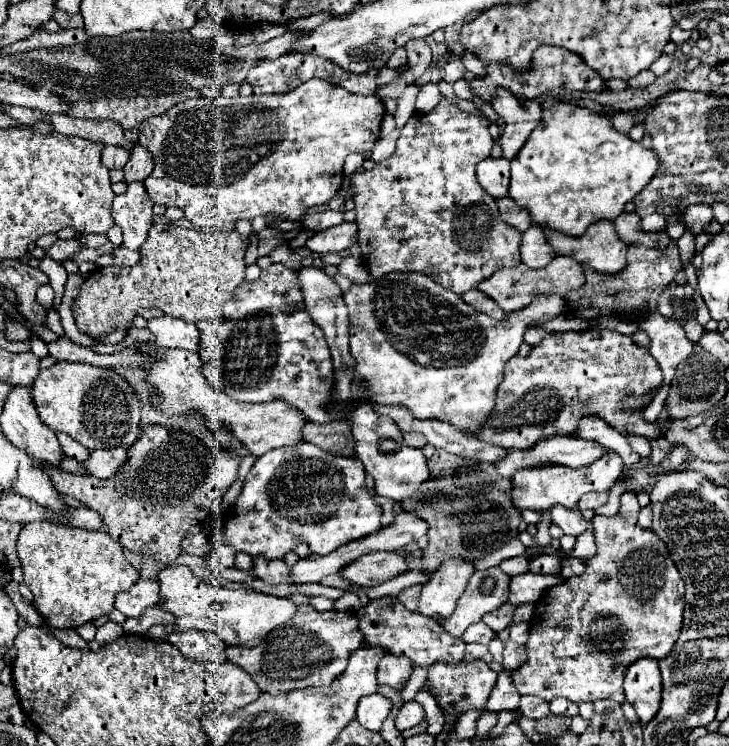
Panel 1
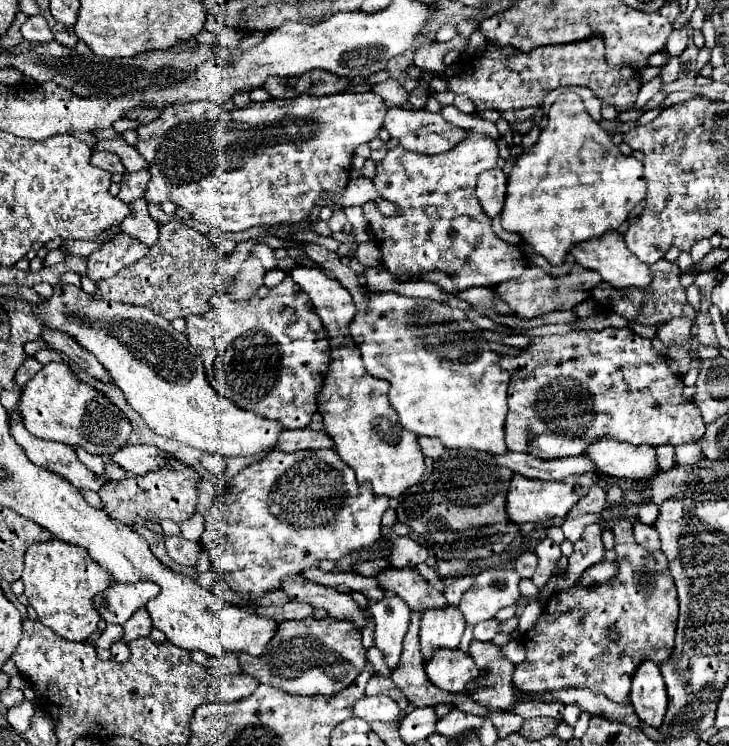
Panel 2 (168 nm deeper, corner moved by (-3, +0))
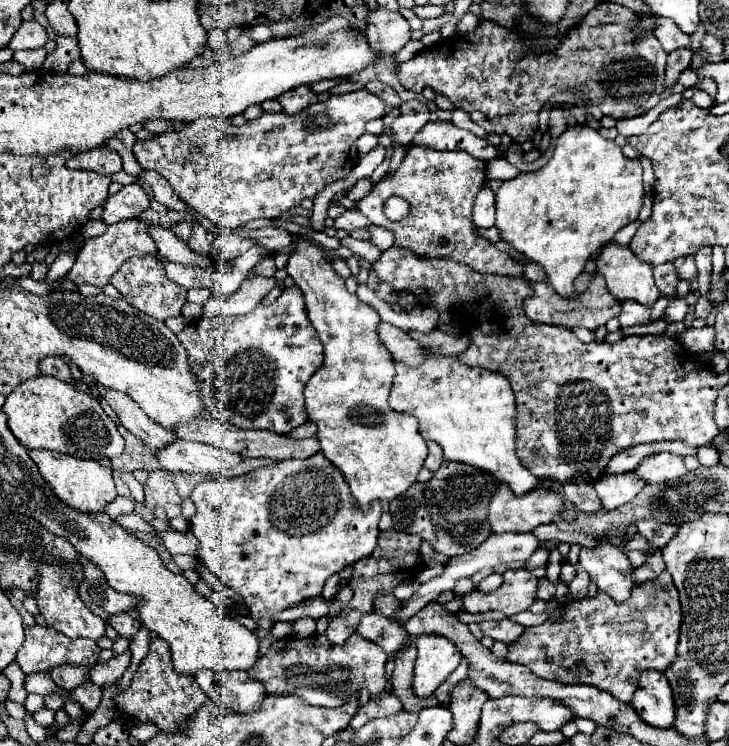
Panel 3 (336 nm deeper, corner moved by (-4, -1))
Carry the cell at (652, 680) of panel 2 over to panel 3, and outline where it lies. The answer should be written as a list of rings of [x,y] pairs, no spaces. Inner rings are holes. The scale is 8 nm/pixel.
[[[643,671],[637,685],[637,695],[633,697],[631,705],[651,727],[667,729],[675,721],[673,691],[665,679],[665,673]]]

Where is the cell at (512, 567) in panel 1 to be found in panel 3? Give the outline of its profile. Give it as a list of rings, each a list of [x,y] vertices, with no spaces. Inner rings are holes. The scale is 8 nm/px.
[[[539,547],[539,551],[535,551],[527,563],[525,563],[525,569],[531,571],[533,575],[537,575],[537,579],[545,577],[547,575],[547,565],[549,565],[549,551],[545,547]]]

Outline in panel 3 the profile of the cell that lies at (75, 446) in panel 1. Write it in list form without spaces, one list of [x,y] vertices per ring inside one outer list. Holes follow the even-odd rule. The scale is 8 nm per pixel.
[[[125,473],[125,475],[123,475],[123,481],[129,485],[133,499],[135,499],[135,501],[143,501],[143,495],[145,495],[145,493],[143,493],[143,485],[141,485],[131,473]]]

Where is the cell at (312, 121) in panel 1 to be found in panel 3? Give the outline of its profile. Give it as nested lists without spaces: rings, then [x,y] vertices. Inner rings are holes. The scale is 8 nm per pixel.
[[[367,89],[331,95],[327,101],[307,107],[299,115],[285,113],[263,113],[263,117],[247,121],[241,127],[231,125],[231,119],[197,119],[177,133],[157,135],[149,141],[137,141],[133,145],[133,155],[143,169],[155,169],[163,175],[177,195],[203,217],[213,223],[235,229],[251,219],[273,219],[283,211],[297,207],[301,199],[315,197],[325,185],[343,179],[355,167],[355,147],[357,139],[365,133],[365,125],[373,119],[385,115],[385,103]]]

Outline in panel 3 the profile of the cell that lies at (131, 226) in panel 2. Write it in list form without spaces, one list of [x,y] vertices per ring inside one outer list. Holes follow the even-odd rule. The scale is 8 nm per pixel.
[[[153,227],[153,239],[157,239],[157,247],[163,255],[163,259],[171,259],[173,263],[201,263],[201,267],[205,263],[209,263],[209,255],[197,255],[193,253],[183,241],[179,241],[171,229],[163,229],[163,227]]]

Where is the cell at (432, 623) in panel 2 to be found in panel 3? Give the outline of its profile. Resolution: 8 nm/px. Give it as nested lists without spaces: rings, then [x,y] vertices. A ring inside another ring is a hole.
[[[421,635],[421,639],[415,639],[415,647],[417,647],[417,661],[415,661],[413,693],[417,697],[431,697],[433,691],[459,667],[461,651],[457,651],[457,645],[449,643],[449,639],[441,639],[439,635]]]

